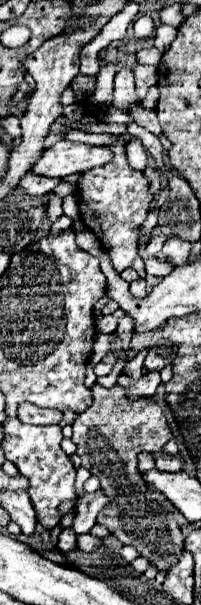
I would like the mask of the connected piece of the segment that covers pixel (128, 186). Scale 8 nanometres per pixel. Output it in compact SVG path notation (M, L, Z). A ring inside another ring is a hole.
M118 140L110 148L114 152L112 162L80 174L80 180L76 184L76 196L84 226L98 236L102 248L108 250L114 270L120 274L130 268L134 258L138 256L138 228L150 212L154 194L150 192L150 180L144 176L144 172L134 170L128 164L126 142Z

